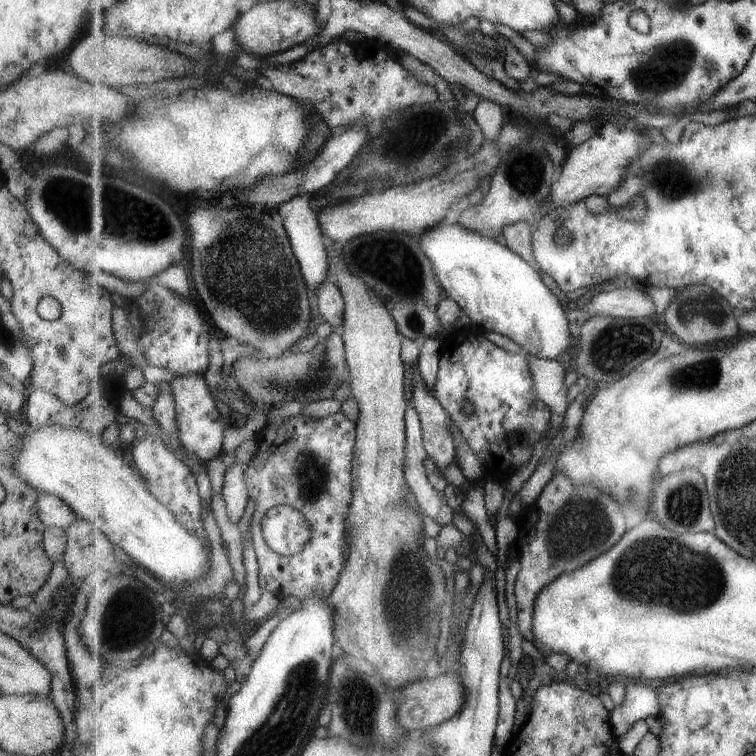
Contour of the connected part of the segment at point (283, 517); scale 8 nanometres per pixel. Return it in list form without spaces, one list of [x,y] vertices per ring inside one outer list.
[[[277,504],[262,518],[262,536],[275,553],[300,554],[318,538],[308,516],[288,504]]]

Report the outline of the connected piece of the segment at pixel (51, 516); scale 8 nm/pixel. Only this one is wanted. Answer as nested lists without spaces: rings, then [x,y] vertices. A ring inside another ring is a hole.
[[[40,493],[36,502],[36,510],[38,510],[38,518],[42,520],[45,527],[58,527],[66,530],[78,518],[74,510],[54,494]]]

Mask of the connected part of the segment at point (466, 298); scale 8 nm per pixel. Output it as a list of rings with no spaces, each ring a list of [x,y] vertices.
[[[442,222],[428,230],[422,240],[422,248],[426,256],[432,260],[439,282],[448,296],[460,303],[473,326],[478,329],[502,333],[516,340],[523,350],[527,350],[540,358],[561,360],[572,348],[572,330],[568,311],[570,297],[564,296],[558,288],[541,275],[521,254],[509,249],[499,238],[464,228],[462,224]]]

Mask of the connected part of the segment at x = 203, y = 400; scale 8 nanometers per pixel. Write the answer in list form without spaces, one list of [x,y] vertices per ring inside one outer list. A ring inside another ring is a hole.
[[[200,373],[180,375],[172,380],[172,384],[174,384],[174,394],[176,394],[177,400],[180,440],[182,440],[184,448],[205,460],[206,463],[213,458],[221,457],[224,452],[224,430],[230,428],[232,424],[230,423],[229,414],[226,420],[226,428],[224,428],[225,422],[222,415],[218,413],[218,404],[216,404],[216,398],[214,398],[214,390],[206,382],[206,377]]]

